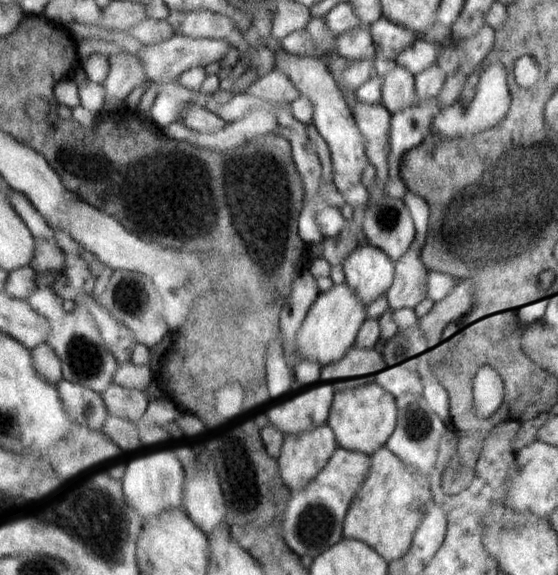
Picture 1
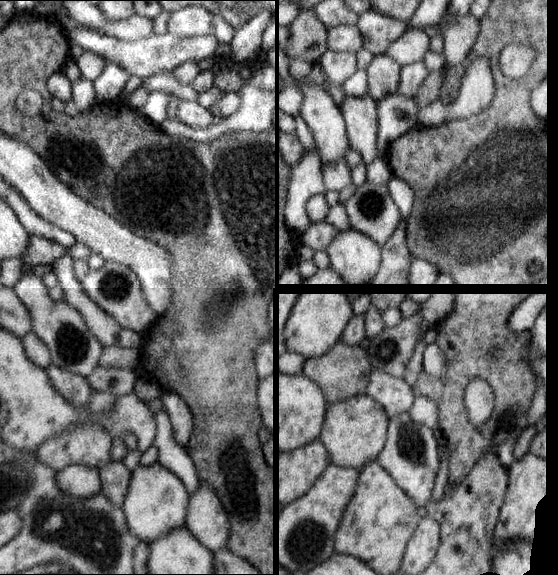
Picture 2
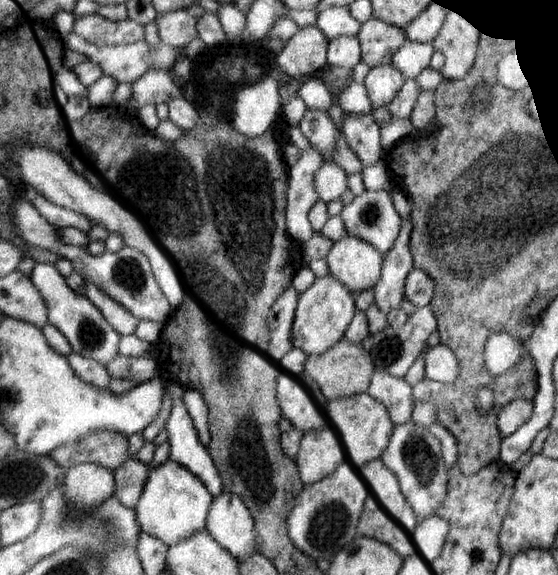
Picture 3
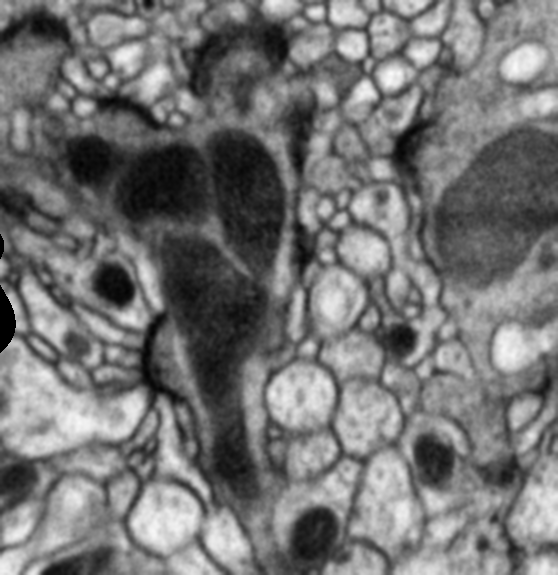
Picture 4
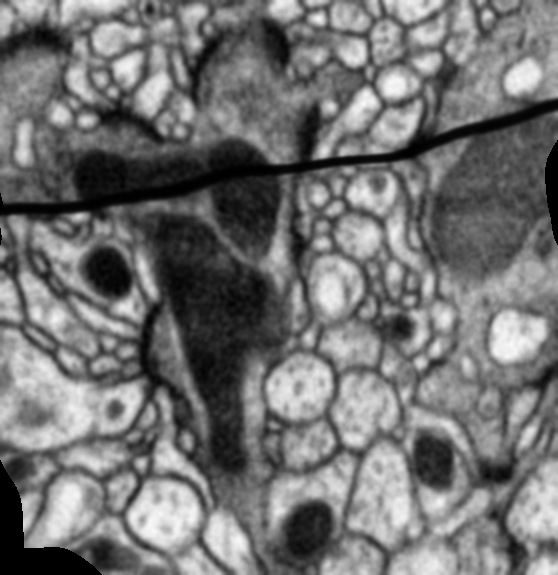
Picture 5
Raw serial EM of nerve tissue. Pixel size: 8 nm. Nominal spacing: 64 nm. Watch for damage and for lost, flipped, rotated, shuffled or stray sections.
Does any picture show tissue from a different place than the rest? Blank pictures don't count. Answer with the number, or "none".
none

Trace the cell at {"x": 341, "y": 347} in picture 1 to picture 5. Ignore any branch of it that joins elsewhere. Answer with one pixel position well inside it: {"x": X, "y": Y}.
{"x": 338, "y": 286}

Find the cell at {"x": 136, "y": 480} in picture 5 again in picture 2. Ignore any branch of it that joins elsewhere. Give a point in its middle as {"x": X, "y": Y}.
{"x": 116, "y": 480}

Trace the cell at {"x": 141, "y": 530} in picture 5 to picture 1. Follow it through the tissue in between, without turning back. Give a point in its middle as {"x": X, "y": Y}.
{"x": 155, "y": 478}

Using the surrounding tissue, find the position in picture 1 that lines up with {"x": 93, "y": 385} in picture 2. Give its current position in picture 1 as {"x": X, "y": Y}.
{"x": 106, "y": 401}

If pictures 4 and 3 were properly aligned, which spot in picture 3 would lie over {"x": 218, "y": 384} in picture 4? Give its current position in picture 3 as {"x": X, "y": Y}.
{"x": 230, "y": 375}

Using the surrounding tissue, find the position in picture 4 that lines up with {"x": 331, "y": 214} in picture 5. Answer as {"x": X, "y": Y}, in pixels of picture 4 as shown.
{"x": 334, "y": 226}

